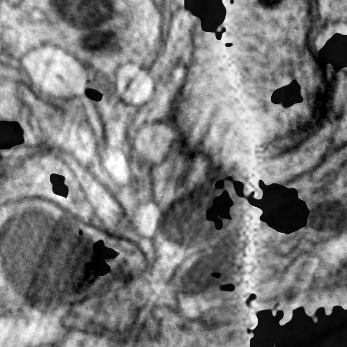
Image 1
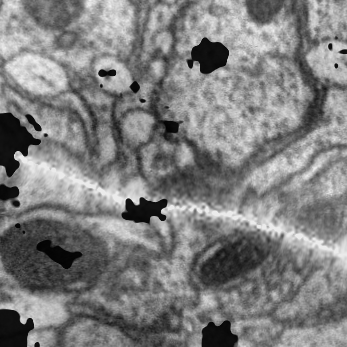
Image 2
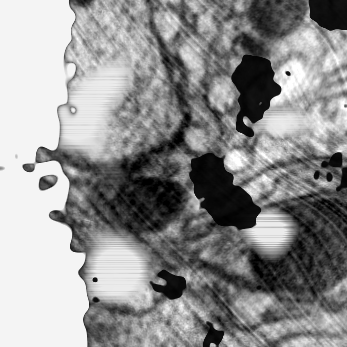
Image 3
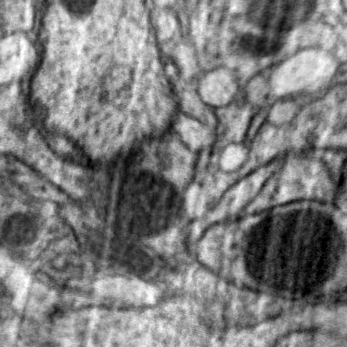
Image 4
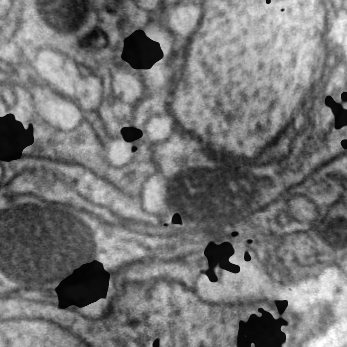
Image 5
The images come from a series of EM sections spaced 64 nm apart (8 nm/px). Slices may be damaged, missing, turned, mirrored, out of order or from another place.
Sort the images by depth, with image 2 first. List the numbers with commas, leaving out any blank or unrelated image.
2, 1, 4, 3, 5

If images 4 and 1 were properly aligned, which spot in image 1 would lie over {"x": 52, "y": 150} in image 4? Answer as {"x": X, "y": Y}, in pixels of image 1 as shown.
{"x": 303, "y": 141}

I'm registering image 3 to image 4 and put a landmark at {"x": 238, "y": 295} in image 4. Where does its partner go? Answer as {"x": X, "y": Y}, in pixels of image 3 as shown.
{"x": 237, "y": 295}

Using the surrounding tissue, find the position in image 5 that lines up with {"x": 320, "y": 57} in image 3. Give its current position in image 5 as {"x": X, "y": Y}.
{"x": 20, "y": 49}

